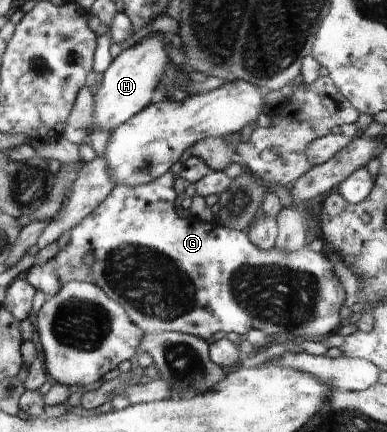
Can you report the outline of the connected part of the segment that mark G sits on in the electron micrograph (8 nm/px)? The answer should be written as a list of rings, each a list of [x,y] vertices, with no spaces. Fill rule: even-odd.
[[[170,171],[166,174],[154,179],[152,183],[140,185],[140,187],[122,187],[122,185],[115,186],[106,199],[98,205],[88,215],[84,217],[78,225],[70,231],[70,243],[66,245],[66,249],[62,249],[56,253],[56,256],[42,265],[35,265],[28,271],[26,280],[38,291],[42,291],[47,298],[54,297],[58,291],[65,285],[73,280],[89,282],[98,285],[110,297],[114,299],[125,311],[126,314],[132,319],[132,323],[143,332],[143,334],[150,335],[154,333],[162,333],[162,331],[181,332],[182,334],[189,334],[204,341],[210,341],[215,333],[231,333],[234,332],[242,339],[252,330],[256,329],[262,331],[266,336],[276,335],[277,333],[289,333],[296,335],[299,340],[307,339],[307,337],[318,339],[318,337],[326,337],[337,333],[344,322],[340,319],[340,310],[343,307],[346,299],[346,292],[335,273],[333,263],[328,259],[323,252],[315,252],[309,249],[309,245],[304,245],[300,251],[278,251],[278,247],[272,249],[262,249],[256,247],[246,231],[239,231],[238,229],[229,229],[214,219],[192,218],[182,219],[178,217],[173,208],[174,201],[174,183],[175,177]],[[84,255],[92,255],[92,261],[86,263]]]

